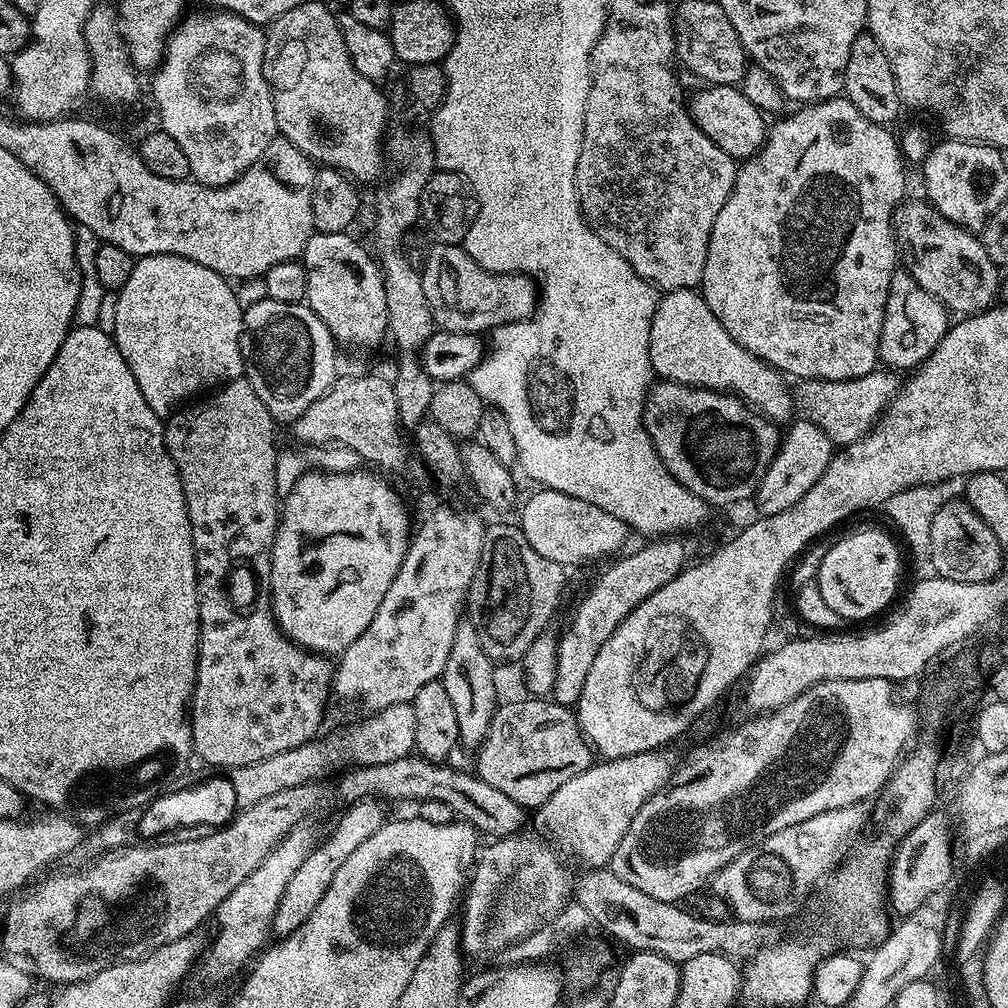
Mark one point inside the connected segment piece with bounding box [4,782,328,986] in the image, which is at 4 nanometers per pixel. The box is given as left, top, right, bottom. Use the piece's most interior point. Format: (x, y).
(126, 903)

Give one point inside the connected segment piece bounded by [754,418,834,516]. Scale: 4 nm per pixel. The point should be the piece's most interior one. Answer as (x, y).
(805, 450)

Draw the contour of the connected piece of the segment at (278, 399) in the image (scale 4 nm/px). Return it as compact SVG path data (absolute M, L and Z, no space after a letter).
M259 299L243 309L245 333L252 335L252 353L249 351L246 356L246 379L254 386L258 398L266 402L266 410L270 410L277 425L288 426L318 402L335 382L338 344L307 303Z

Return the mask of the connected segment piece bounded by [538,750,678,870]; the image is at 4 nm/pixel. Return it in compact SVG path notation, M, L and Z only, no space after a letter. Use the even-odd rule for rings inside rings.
M657 750L617 760L601 759L582 770L582 774L574 774L570 782L562 782L538 809L545 834L558 847L573 852L585 864L585 869L611 865L618 842L622 842L626 830L630 830L630 822L634 822L634 814L638 814L645 802L672 779L678 760L666 753Z

